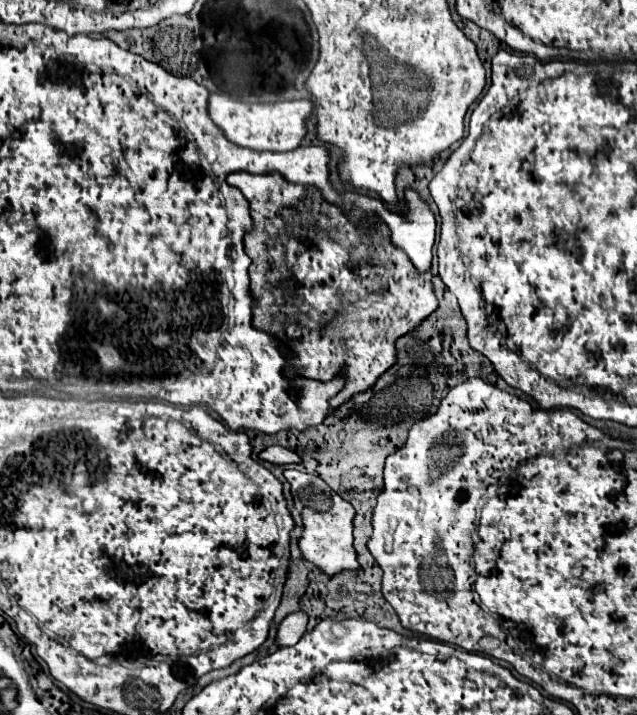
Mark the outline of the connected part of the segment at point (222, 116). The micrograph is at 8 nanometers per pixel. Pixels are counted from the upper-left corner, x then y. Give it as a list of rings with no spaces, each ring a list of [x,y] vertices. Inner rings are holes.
[[[213,92],[209,98],[209,114],[217,126],[225,132],[225,136],[245,148],[251,150],[269,150],[269,152],[287,152],[295,150],[303,144],[303,138],[307,134],[307,120],[313,114],[313,102],[303,100],[291,100],[291,102],[275,102],[275,104],[249,104],[235,100],[227,94]]]

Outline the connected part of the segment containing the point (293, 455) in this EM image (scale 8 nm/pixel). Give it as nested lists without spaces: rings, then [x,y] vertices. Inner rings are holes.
[[[269,446],[259,454],[259,458],[265,460],[265,462],[271,462],[271,464],[279,464],[279,466],[301,462],[297,452],[293,452],[289,448],[283,448],[283,446]]]

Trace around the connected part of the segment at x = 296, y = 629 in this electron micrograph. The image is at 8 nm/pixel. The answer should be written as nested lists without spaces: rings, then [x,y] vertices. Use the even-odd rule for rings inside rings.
[[[293,612],[293,614],[289,614],[289,616],[281,622],[281,626],[279,626],[277,646],[297,644],[299,638],[305,634],[307,620],[309,620],[309,616],[307,616],[305,612]]]

